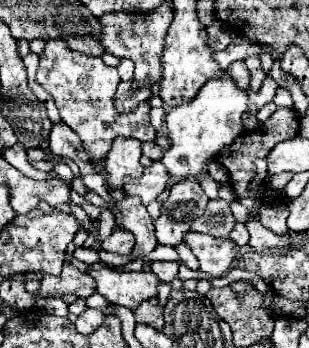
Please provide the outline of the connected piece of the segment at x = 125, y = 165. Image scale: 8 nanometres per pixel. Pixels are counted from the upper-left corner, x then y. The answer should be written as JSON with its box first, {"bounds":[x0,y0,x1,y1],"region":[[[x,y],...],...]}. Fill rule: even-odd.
{"bounds":[106,138,144,192],"region":[[[116,138],[106,154],[106,188],[108,192],[124,186],[124,178],[140,178],[144,166],[140,164],[142,144],[136,138]]]}

